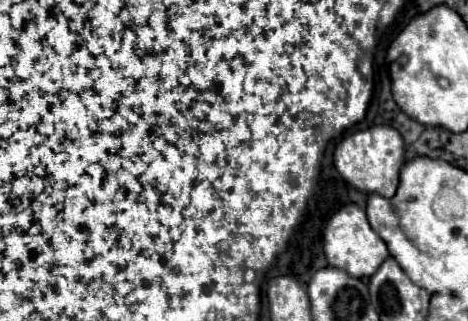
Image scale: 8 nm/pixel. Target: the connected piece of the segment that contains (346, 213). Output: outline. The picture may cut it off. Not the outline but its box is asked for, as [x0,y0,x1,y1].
[322,203,389,277]

